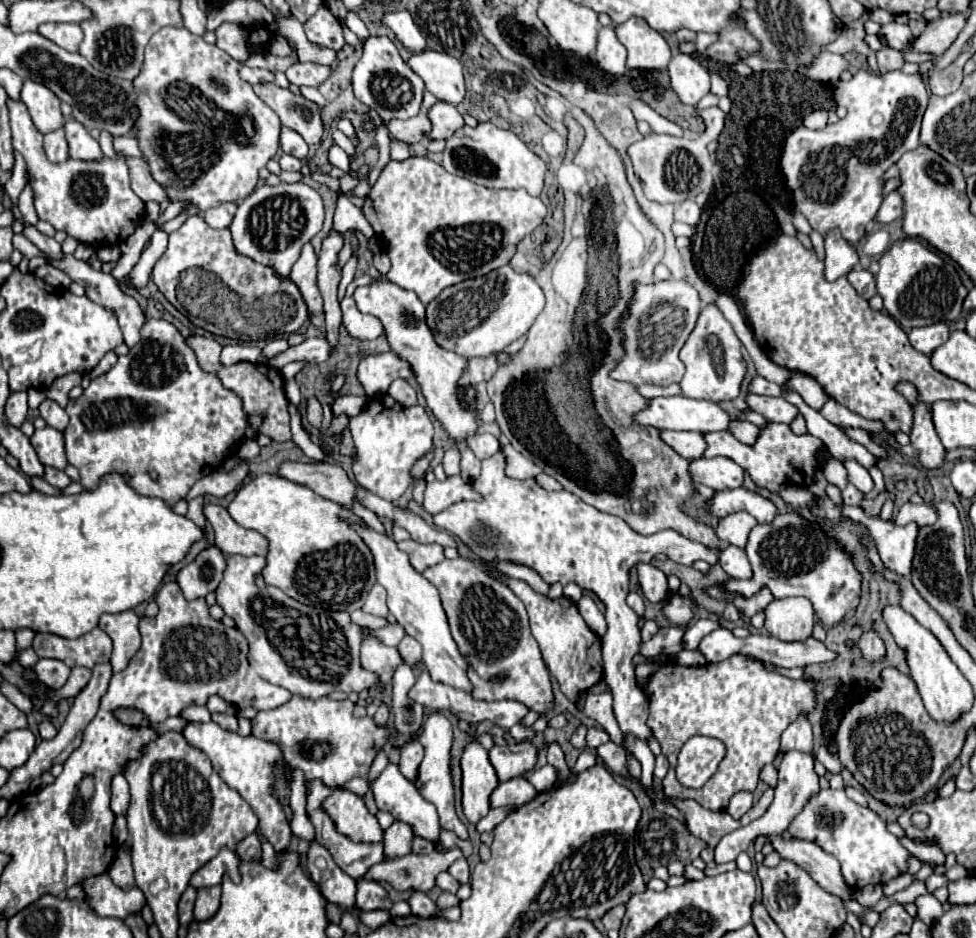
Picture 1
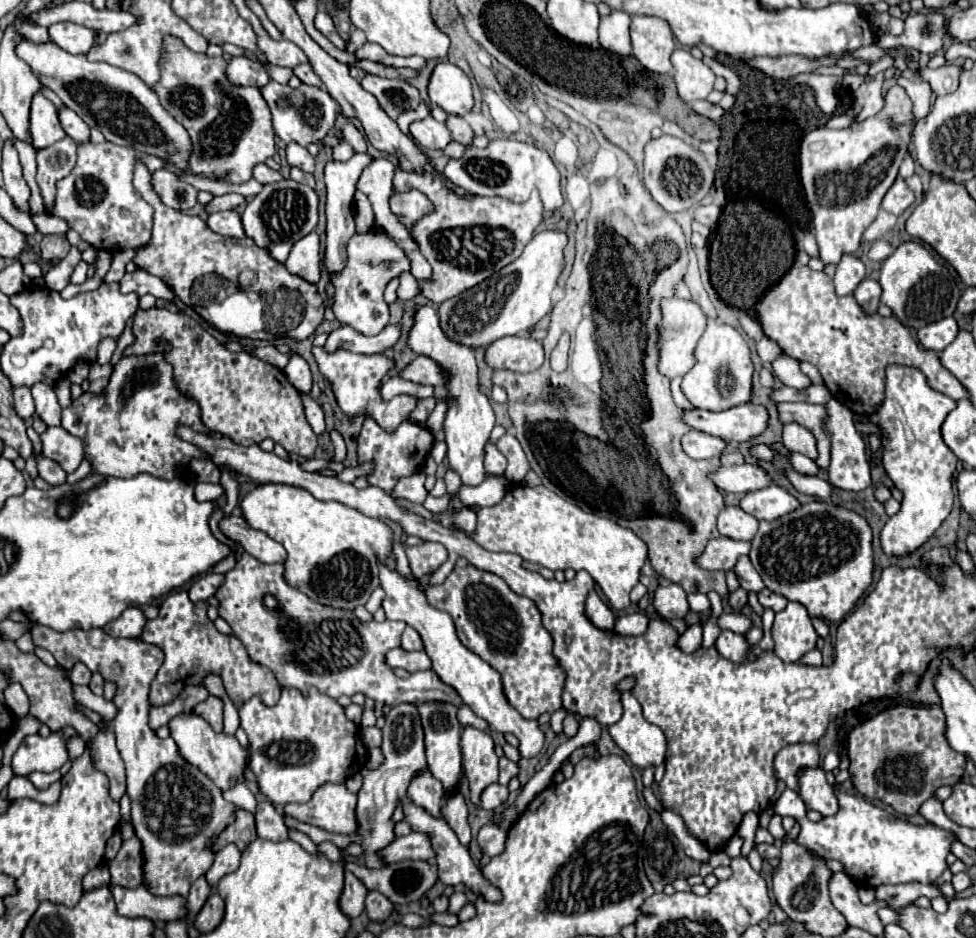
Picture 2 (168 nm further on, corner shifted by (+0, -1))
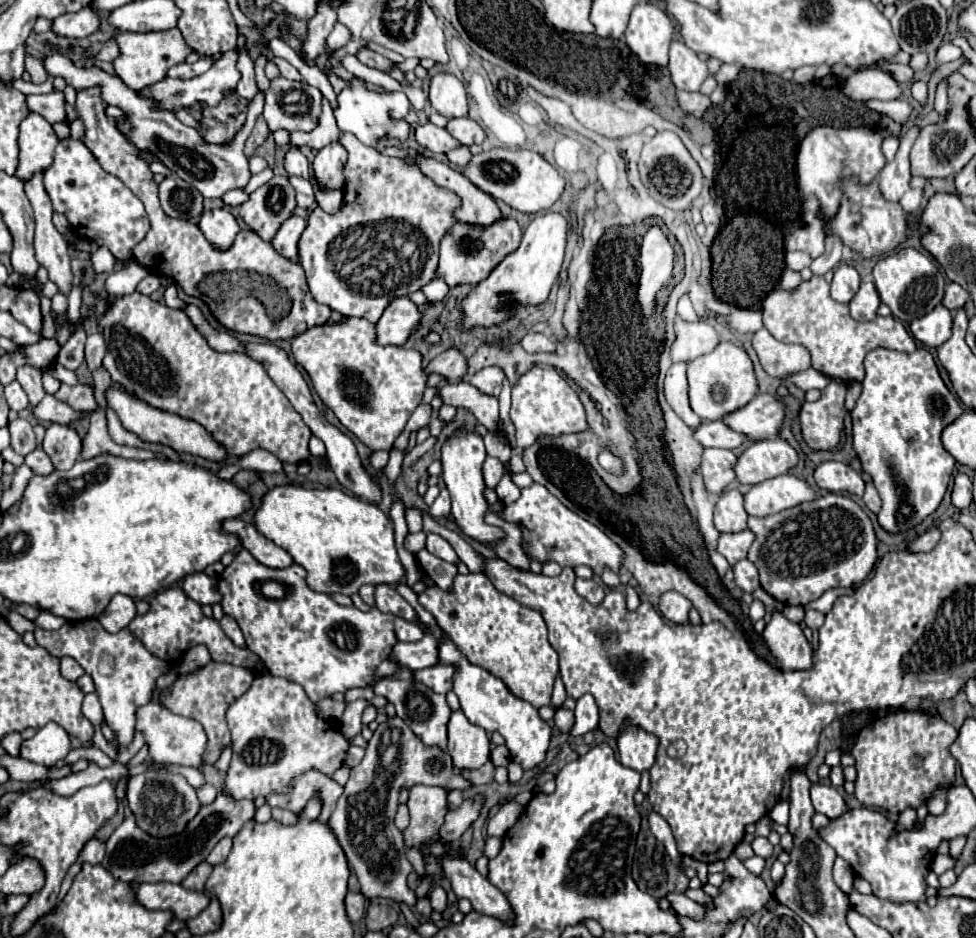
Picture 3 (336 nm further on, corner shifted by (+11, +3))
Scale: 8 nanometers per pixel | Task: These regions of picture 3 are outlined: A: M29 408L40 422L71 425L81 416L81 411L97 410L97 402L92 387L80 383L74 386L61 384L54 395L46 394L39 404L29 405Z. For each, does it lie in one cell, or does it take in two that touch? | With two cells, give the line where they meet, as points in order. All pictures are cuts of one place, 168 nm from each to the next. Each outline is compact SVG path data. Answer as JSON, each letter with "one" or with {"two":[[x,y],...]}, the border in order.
{"A":{"two":[[52,395],[66,402],[80,411]]}}

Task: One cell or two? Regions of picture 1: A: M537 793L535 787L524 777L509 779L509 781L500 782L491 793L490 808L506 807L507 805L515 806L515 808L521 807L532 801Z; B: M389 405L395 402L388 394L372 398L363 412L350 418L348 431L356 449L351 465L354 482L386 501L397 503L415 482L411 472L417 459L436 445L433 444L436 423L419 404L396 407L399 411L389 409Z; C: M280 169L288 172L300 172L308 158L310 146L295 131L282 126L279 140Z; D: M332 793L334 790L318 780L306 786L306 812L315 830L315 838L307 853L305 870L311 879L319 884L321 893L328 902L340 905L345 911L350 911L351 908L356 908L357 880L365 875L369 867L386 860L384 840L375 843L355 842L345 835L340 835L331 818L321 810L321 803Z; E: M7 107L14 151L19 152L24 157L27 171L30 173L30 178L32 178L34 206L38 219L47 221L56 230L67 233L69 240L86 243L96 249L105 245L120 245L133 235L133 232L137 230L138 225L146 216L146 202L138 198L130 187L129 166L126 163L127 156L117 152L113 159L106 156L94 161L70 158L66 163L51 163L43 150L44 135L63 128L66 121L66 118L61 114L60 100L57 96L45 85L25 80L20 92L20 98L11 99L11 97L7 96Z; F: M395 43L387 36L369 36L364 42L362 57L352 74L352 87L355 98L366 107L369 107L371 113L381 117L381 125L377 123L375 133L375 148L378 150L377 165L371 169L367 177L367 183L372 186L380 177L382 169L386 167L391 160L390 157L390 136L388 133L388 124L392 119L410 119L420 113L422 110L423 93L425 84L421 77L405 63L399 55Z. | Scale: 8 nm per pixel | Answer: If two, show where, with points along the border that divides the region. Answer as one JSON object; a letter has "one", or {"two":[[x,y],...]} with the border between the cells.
{"A":"one","B":"one","C":{"two":[[280,153],[292,154],[303,162]]},"D":{"two":[[313,841],[318,842],[334,861],[356,880]]},"E":{"two":[[20,98],[27,107],[33,125],[43,135]]},"F":"one"}

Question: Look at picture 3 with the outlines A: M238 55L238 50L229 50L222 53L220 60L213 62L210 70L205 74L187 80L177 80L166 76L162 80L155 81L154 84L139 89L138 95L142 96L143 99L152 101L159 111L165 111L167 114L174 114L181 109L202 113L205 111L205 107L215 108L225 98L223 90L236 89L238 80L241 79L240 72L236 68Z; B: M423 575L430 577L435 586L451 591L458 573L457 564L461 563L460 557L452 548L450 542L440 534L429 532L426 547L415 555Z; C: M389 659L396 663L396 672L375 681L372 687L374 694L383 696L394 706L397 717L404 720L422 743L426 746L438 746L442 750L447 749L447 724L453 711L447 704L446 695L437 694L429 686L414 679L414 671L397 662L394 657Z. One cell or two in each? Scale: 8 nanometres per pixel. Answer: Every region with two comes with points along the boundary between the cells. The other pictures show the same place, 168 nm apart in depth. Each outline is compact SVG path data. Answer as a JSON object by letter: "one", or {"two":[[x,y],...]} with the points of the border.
{"A":"one","B":{"two":[[424,547],[431,553],[455,565]]},"C":"one"}

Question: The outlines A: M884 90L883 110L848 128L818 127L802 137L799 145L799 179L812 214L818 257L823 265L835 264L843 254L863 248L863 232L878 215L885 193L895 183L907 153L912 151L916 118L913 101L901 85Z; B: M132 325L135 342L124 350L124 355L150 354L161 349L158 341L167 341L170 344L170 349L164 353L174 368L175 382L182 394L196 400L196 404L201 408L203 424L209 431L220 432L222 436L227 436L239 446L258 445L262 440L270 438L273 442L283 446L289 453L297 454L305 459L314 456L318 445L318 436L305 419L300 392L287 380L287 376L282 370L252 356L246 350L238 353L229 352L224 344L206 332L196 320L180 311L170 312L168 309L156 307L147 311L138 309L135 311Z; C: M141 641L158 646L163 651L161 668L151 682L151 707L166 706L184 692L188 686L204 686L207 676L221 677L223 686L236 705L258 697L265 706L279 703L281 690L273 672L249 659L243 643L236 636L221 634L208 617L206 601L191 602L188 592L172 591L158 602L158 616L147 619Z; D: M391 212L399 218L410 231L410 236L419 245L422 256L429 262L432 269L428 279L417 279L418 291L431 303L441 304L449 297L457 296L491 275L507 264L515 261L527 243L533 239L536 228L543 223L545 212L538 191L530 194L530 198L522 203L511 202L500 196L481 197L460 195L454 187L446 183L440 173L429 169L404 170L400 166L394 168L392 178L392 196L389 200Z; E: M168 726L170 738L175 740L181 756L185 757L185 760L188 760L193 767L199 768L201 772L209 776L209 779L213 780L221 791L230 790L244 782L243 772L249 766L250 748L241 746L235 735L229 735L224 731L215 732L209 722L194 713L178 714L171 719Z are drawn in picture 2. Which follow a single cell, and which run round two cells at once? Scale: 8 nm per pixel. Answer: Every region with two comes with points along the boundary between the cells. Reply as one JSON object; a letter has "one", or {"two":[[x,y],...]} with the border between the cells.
{"A":"one","B":"one","C":"one","D":{"two":[[392,195],[417,190],[432,204],[432,210],[419,217],[409,229]]},"E":"one"}

